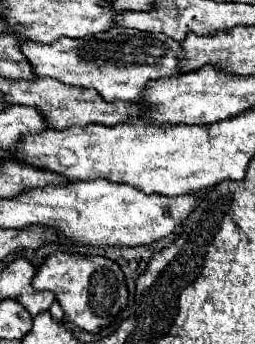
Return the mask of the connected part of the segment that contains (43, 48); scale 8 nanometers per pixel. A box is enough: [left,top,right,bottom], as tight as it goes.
[19,28,181,102]

